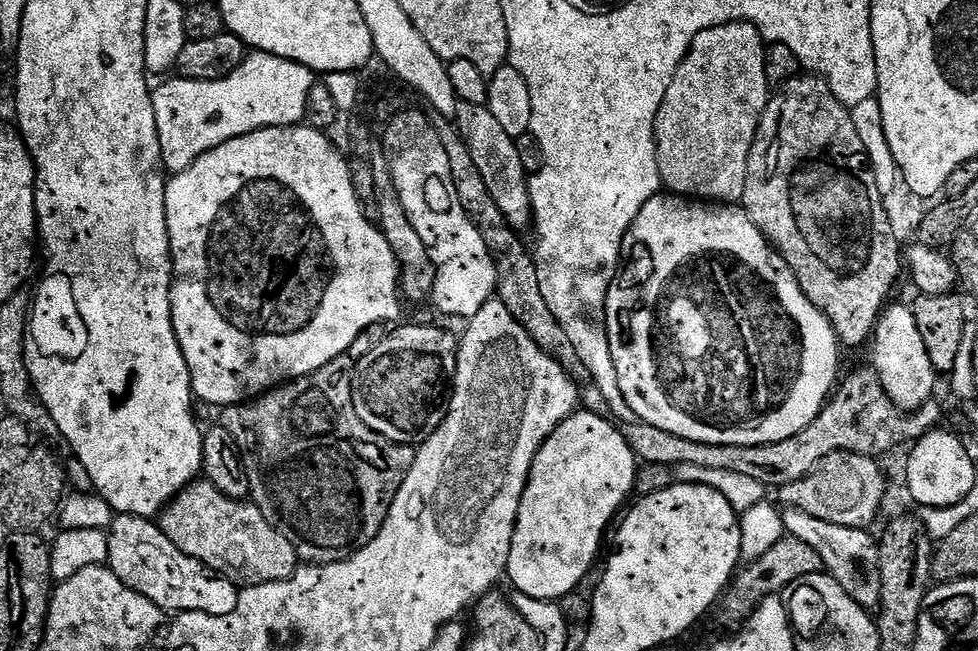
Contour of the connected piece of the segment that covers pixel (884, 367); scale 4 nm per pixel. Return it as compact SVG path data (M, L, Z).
M907 303L894 304L885 307L880 319L876 321L874 335L870 340L870 364L876 369L886 394L897 406L905 410L915 410L933 399L932 391L936 388L938 373L930 362L926 342L922 342L922 334L918 330L918 322L911 307Z

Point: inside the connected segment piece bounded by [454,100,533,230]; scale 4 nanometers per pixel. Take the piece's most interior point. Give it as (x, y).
(496, 154)

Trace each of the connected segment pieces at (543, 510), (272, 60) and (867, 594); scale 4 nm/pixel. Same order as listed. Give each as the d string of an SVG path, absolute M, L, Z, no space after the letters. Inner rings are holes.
M577 410L568 416L554 430L554 434L550 434L550 438L546 438L546 442L538 450L538 454L532 463L532 469L528 475L528 481L524 487L524 493L520 499L518 506L518 518L514 526L514 538L510 546L510 558L508 559L507 579L512 579L512 588L515 591L526 594L530 598L538 598L539 600L551 600L559 602L564 595L568 594L574 586L578 585L584 575L591 571L596 564L596 555L600 552L600 539L604 536L604 531L608 528L608 523L612 520L612 515L625 507L624 499L629 495L633 495L636 486L636 474L638 471L638 461L634 450L630 450L630 446L626 442L624 435L620 433L619 427L614 423L611 424L608 416L599 416L587 410Z
M253 51L242 66L221 80L168 80L152 93L154 118L162 162L169 173L186 170L202 154L227 140L263 128L291 128L307 114L307 99L314 85L312 69L274 54Z
M787 508L781 516L785 533L814 548L829 575L838 582L838 586L842 586L842 590L846 590L846 594L850 594L850 598L854 598L854 602L858 602L858 606L872 610L879 605L882 594L880 552L875 537L872 538L869 531L822 522L800 508Z

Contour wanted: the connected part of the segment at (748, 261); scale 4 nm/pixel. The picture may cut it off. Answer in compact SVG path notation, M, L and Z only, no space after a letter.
M658 194L654 198L650 198L642 206L638 218L634 218L630 230L624 236L624 245L620 251L620 267L616 275L612 277L612 281L608 287L608 297L604 303L603 323L608 329L610 354L614 358L614 384L615 387L620 387L620 392L624 395L624 400L628 403L629 410L636 415L633 417L635 417L637 421L649 424L650 426L658 426L658 430L666 430L670 434L678 434L678 438L690 438L694 442L729 444L730 446L758 446L759 444L782 442L786 438L790 438L794 434L806 430L806 426L810 426L810 422L814 422L814 418L824 409L824 405L828 403L838 384L836 371L840 368L842 345L840 340L836 337L836 332L832 328L831 322L820 313L818 306L814 306L814 302L810 302L810 298L806 298L806 294L802 294L802 286L798 286L798 278L794 278L794 274L790 270L788 263L785 262L779 252L768 243L768 239L760 233L758 226L754 226L752 219L748 217L747 212L740 206L722 204L719 202L697 202L695 199L685 198L675 194Z

